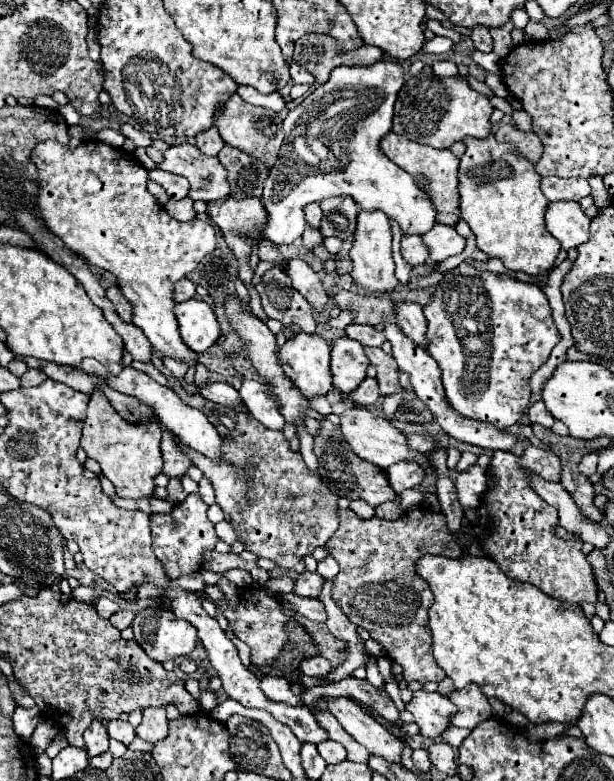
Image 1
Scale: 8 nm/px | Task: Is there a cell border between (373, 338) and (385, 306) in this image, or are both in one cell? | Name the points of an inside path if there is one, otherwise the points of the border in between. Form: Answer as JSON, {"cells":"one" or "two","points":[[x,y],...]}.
{"cells":"two","points":[[355,323],[375,326]]}

